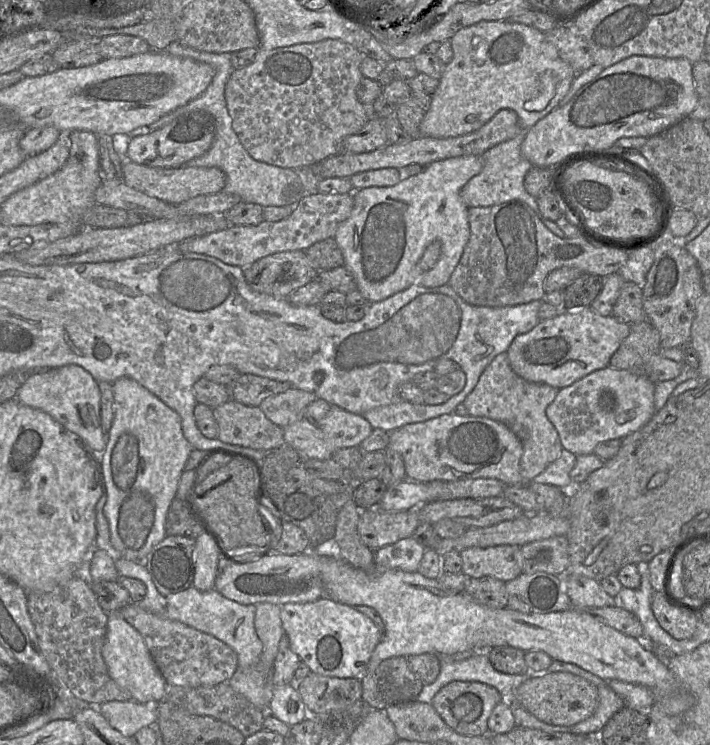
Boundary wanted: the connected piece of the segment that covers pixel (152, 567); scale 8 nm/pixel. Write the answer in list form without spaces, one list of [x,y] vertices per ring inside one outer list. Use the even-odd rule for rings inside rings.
[[[167,535],[149,552],[145,566],[163,595],[176,594],[193,585],[196,539]]]

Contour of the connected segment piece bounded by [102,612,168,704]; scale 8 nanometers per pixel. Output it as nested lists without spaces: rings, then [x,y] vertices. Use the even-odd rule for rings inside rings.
[[[119,612],[108,614],[102,656],[109,676],[132,695],[132,701],[159,704],[165,699],[167,683],[152,658],[144,638]]]

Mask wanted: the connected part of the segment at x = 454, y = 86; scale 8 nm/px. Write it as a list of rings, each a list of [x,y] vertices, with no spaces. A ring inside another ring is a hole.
[[[510,20],[482,21],[462,28],[449,40],[453,58],[444,66],[439,85],[420,123],[422,137],[450,138],[474,132],[499,111],[513,110],[526,131],[558,107],[568,93],[576,73],[558,54],[555,46],[538,29]]]

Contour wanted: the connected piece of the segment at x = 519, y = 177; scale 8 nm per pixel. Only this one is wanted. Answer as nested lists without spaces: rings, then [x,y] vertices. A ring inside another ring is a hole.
[[[525,132],[513,139],[502,142],[481,155],[483,168],[472,177],[461,189],[460,196],[468,208],[490,207],[511,201],[520,201],[527,204],[541,220],[543,217],[537,207],[536,198],[531,196],[524,187],[524,178],[531,163],[521,153],[521,145],[525,139]]]

